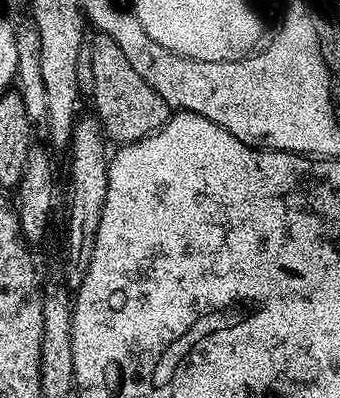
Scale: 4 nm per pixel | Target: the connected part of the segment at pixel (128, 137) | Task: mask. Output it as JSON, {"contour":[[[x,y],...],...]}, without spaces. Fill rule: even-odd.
{"contour":[[[97,32],[91,39],[92,71],[95,78],[91,103],[97,109],[95,118],[102,131],[110,139],[113,137],[117,144],[138,142],[155,133],[170,118],[170,106],[163,100],[163,96],[159,96],[159,92],[155,92],[155,88],[151,88],[151,84],[147,84],[147,80],[143,80],[143,76],[139,76],[139,72],[135,72],[135,68],[131,68],[131,60],[127,60],[123,48],[119,48],[111,36]]]}

